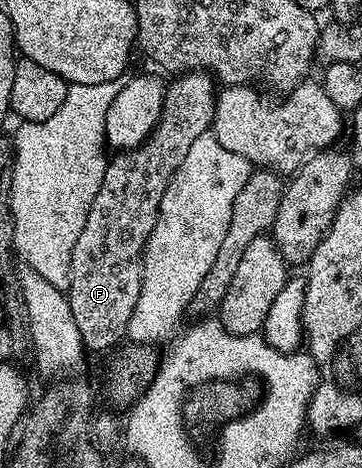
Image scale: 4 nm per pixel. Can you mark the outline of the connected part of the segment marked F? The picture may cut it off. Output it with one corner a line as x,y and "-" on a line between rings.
190,71
171,81
166,85
160,119
146,140
133,151
115,152
107,160
100,191
84,219
84,231
72,247
68,296
87,350
113,350
127,336
136,299
140,299
142,254
158,222
164,191
192,143
211,132
214,123
216,81
209,72

